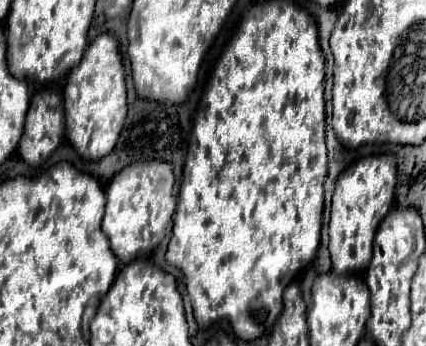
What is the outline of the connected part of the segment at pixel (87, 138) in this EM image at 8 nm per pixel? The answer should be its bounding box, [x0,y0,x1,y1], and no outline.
[63,36,127,160]

